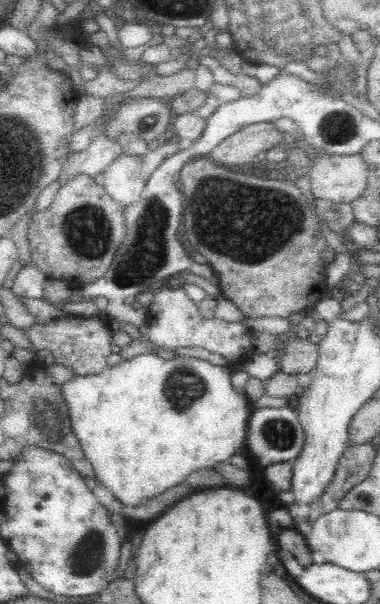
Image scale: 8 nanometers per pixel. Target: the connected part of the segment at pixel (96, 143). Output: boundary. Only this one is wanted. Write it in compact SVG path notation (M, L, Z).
M102 132L98 137L91 139L88 149L71 153L67 157L64 169L57 180L59 187L78 175L88 175L97 179L122 153L121 145Z

